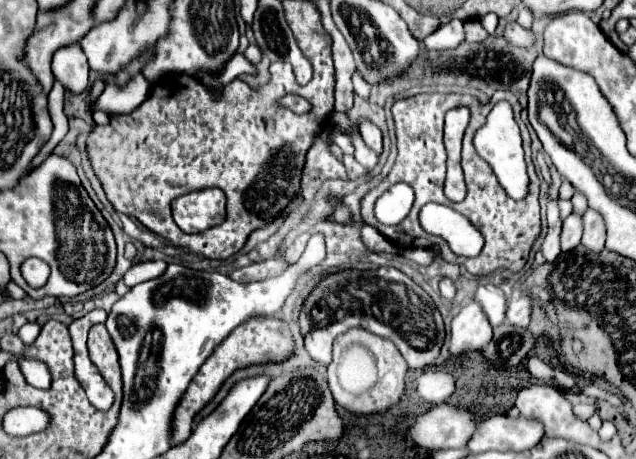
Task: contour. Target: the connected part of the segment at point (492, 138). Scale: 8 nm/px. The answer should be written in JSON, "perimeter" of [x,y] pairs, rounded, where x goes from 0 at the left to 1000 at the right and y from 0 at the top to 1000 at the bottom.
{"perimeter":[[[783,222],[777,244],[770,244],[764,270],[745,292],[745,322],[758,349],[764,349],[783,386],[796,423],[808,436],[822,434],[830,420],[832,386],[818,279],[805,253],[805,231],[799,222]]]}

